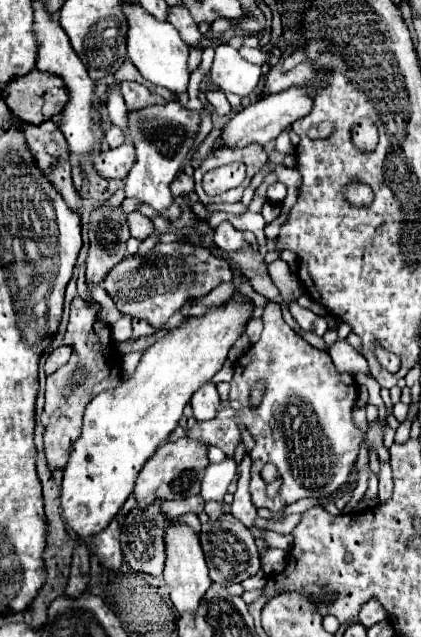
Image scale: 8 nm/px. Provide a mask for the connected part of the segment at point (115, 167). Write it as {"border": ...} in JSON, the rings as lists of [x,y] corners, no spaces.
{"border":[[[122,144],[120,148],[100,152],[94,158],[92,166],[94,166],[96,174],[100,174],[106,180],[114,180],[114,178],[122,180],[122,178],[128,176],[128,172],[134,166],[134,162],[136,162],[134,146],[132,144]]]}

